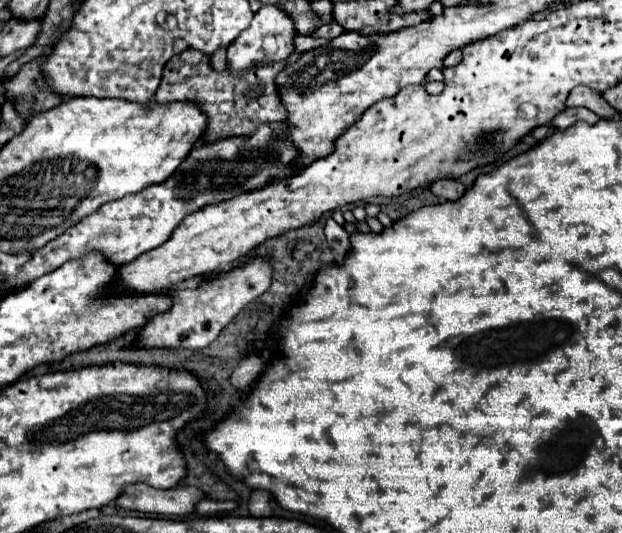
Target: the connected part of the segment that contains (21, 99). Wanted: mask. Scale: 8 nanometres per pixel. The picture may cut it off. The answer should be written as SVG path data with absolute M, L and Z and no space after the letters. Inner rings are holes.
M43 56L25 64L9 82L5 82L5 100L13 102L21 116L51 110L63 100L61 96L51 94L45 80L41 78L41 60Z

